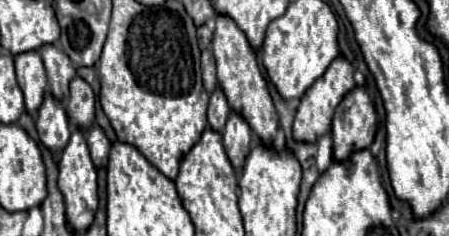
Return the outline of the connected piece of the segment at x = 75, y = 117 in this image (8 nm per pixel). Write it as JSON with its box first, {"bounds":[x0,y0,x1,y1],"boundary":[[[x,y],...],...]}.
{"bounds":[65,77,95,129],"boundary":[[[75,77],[69,85],[69,97],[65,99],[65,109],[69,111],[69,121],[81,129],[87,129],[93,125],[95,117],[95,93],[91,85]]]}

